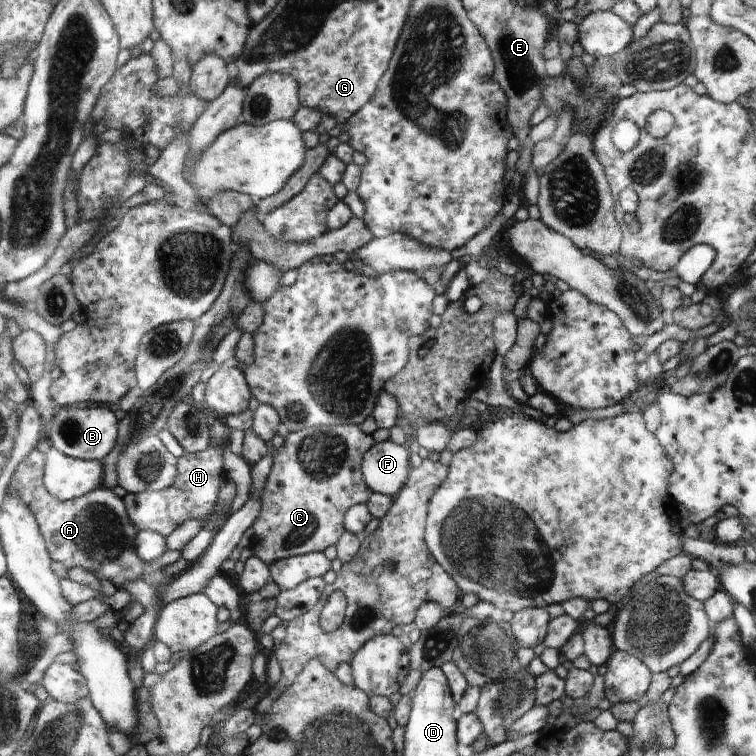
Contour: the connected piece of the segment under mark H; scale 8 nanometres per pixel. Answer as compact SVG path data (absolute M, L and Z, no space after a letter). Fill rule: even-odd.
M214 444L200 454L184 454L178 460L177 481L168 489L140 494L127 493L123 501L128 508L130 520L140 532L148 530L165 537L186 520L206 520L214 510L220 486L226 483L222 468L222 450Z

